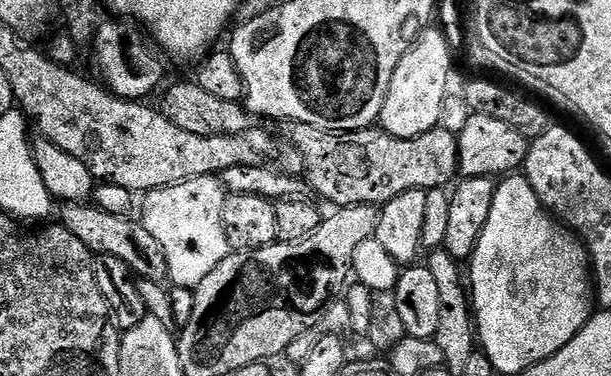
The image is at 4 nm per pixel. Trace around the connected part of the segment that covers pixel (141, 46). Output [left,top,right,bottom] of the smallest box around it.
[91,18,170,101]

